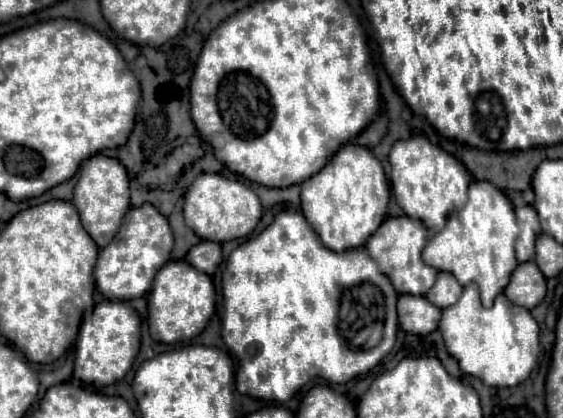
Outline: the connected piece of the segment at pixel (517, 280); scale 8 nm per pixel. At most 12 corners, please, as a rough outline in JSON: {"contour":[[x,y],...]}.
{"contour":[[534,261],[520,263],[504,295],[526,309],[546,295]]}

